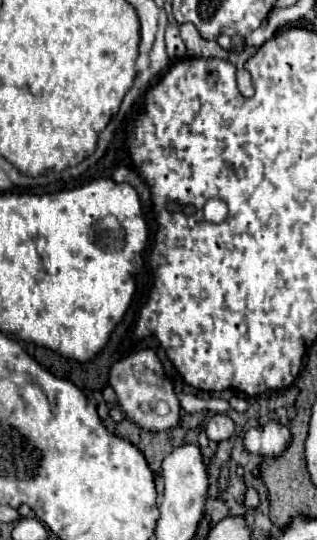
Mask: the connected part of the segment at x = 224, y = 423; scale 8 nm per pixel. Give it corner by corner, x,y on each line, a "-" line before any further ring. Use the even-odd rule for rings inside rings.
225,413
213,415
213,417
207,421
207,425
205,425
207,437
209,437
211,441
215,441
215,443
221,443
221,441
229,439
229,437
233,435
233,431
235,431
235,423
233,423

